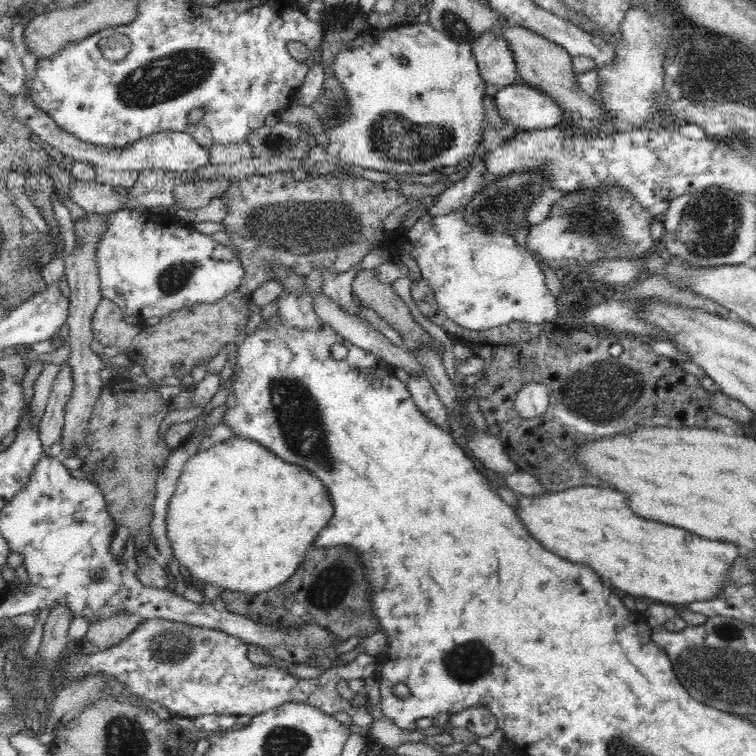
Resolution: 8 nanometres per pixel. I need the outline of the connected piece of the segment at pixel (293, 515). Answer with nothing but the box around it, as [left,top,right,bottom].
[167,436,334,594]

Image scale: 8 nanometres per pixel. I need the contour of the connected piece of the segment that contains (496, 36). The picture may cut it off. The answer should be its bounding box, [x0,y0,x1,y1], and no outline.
[471,28,518,88]

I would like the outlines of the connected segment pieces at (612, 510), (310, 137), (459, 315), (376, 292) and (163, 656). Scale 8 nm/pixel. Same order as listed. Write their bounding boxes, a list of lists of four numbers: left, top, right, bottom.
[[513,486,738,606],[246,121,317,160],[377,210,558,331],[351,269,445,355],[57,619,378,731]]

